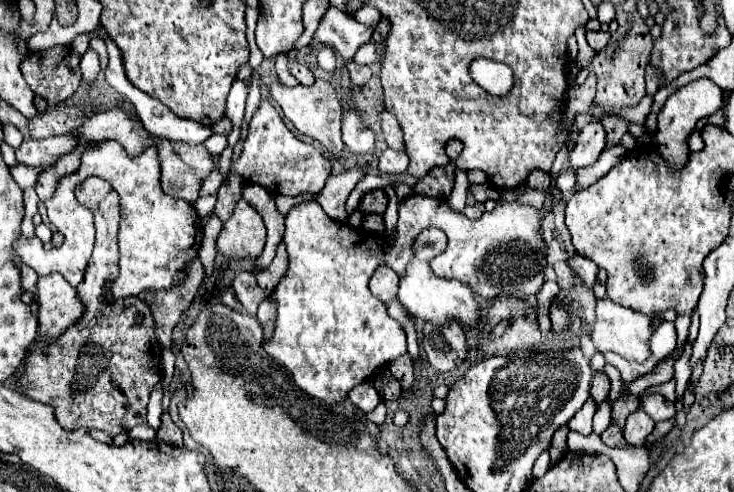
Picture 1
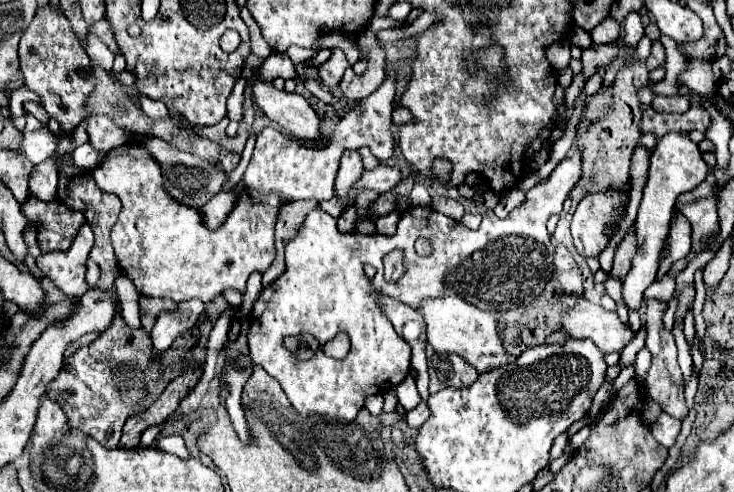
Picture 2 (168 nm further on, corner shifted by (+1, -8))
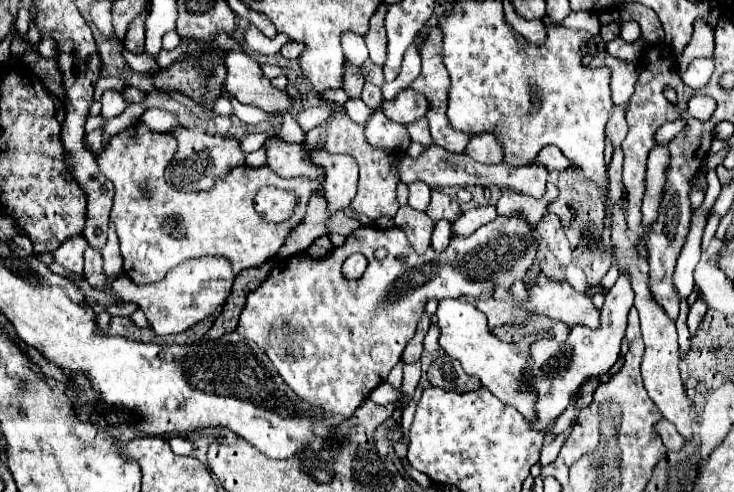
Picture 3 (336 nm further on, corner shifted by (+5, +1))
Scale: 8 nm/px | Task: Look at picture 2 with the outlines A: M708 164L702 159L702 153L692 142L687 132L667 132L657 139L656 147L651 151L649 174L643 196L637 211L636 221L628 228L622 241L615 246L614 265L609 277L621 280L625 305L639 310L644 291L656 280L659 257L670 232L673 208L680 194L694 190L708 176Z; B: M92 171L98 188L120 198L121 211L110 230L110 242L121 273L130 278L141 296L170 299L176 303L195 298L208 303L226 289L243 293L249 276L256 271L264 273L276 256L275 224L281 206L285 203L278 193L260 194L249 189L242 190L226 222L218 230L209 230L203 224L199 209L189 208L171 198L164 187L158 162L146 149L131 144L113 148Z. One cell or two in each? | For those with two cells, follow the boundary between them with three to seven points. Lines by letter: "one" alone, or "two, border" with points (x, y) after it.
A: two, border (635, 222), (636, 253), (631, 261), (630, 269), (622, 281)
B: one

